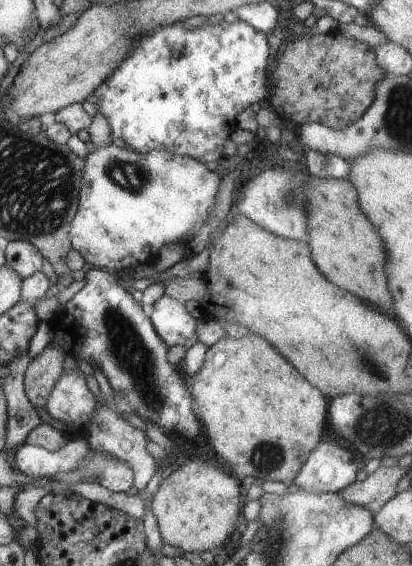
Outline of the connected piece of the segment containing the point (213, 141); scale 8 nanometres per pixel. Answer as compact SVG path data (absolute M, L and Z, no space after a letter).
M223 20L216 24L203 24L193 30L185 29L183 21L177 23L165 23L165 27L153 27L153 31L145 31L145 35L141 35L141 39L133 39L133 43L129 45L129 55L125 55L125 59L121 59L121 65L113 71L113 75L109 75L106 81L103 81L95 91L93 96L97 97L97 114L103 115L109 121L109 129L113 133L114 139L122 139L127 148L139 153L147 153L153 149L165 149L165 151L173 151L179 155L189 155L201 163L211 163L223 157L223 145L227 138L234 132L236 127L237 115L245 109L251 109L250 106L261 100L267 100L268 87L265 69L267 61L269 61L269 46L267 44L267 35L262 31L251 27L249 23L243 20L228 23Z

